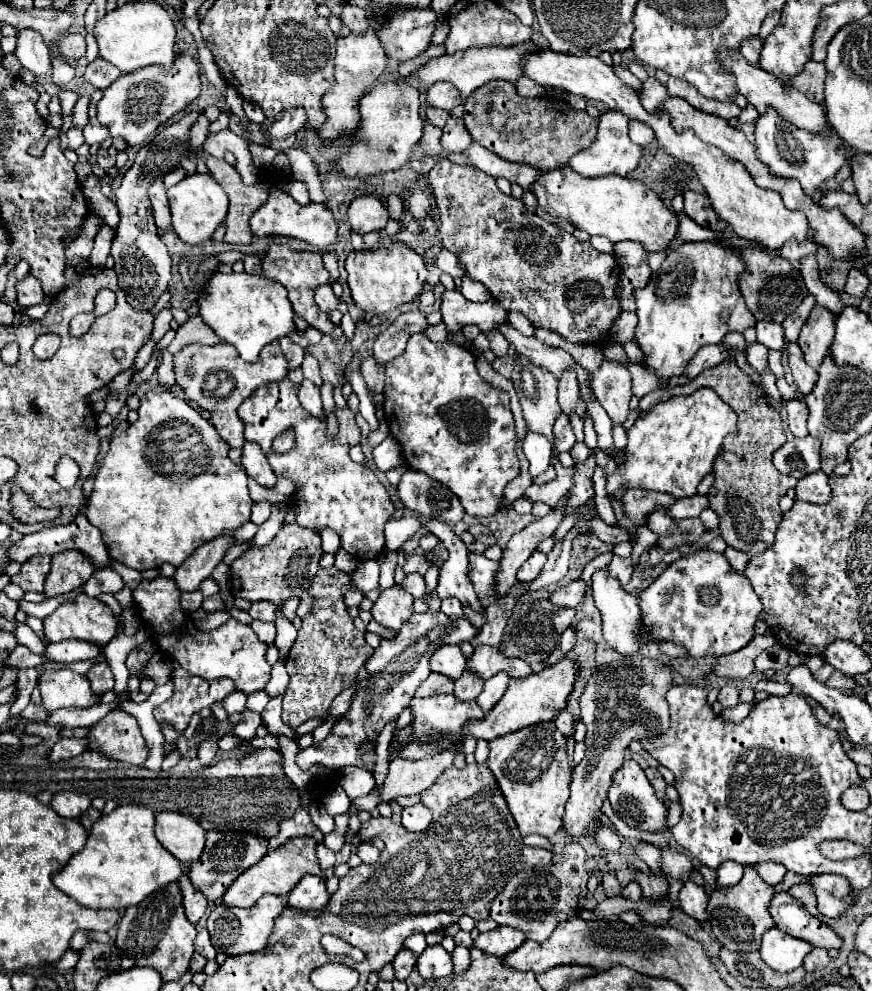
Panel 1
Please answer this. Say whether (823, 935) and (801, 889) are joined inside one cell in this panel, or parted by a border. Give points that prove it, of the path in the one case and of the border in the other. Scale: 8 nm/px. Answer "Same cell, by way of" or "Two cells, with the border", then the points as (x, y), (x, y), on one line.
Two cells, with the border (788, 892), (796, 900), (799, 900), (799, 903), (802, 903), (803, 907), (806, 908), (806, 910), (810, 912), (812, 916), (820, 917)

